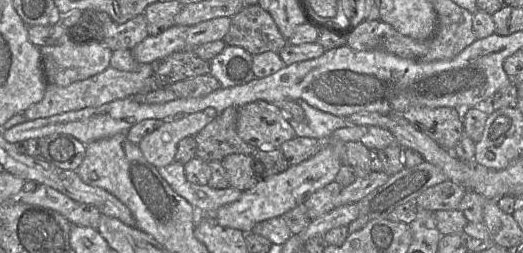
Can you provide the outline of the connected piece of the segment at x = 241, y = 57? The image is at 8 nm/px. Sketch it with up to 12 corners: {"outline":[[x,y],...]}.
{"outline":[[227,45],[210,61],[222,88],[255,78],[253,55]]}

